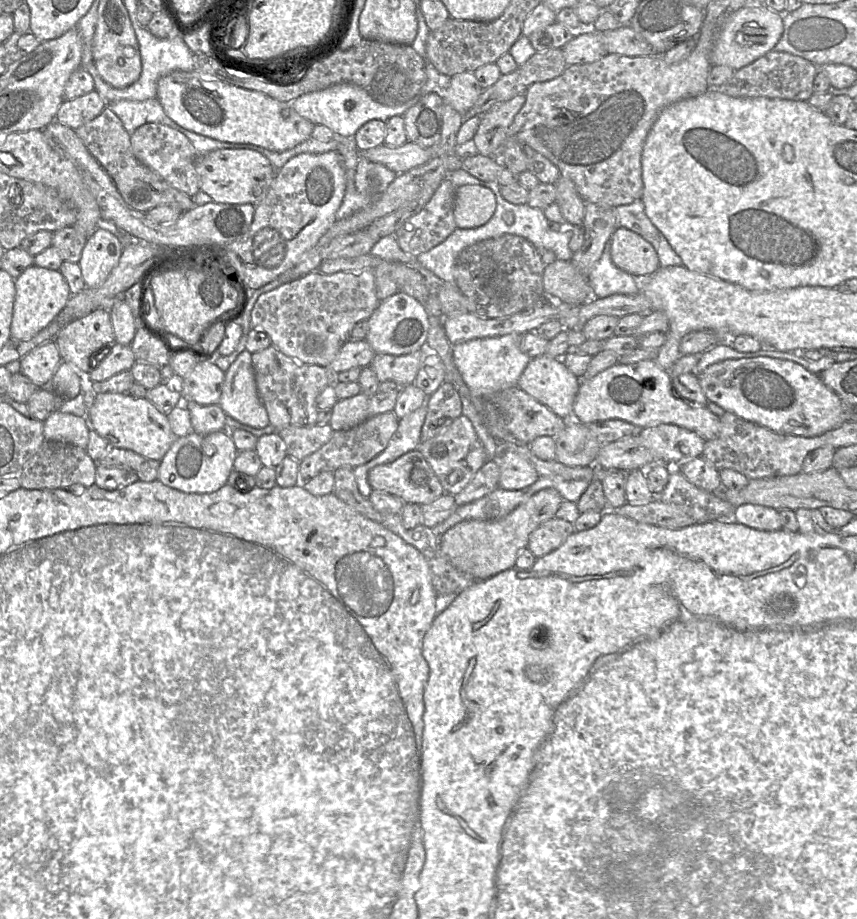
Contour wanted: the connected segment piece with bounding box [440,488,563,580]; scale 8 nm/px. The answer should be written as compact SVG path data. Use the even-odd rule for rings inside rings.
M546 488L535 493L511 513L496 521L465 520L448 529L440 538L442 554L459 571L476 580L490 578L514 567L518 554L527 547L530 534L543 522L556 516L563 499L554 488Z

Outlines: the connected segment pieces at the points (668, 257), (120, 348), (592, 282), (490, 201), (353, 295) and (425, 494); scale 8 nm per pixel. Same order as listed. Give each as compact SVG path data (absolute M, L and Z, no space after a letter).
M641 199L631 204L615 207L617 224L626 228L648 241L656 250L659 267L681 266L681 258L674 252L664 235L653 225L645 214L644 203Z
M114 343L109 348L98 348L97 358L93 359L94 369L89 373L93 382L105 381L123 371L130 371L136 363L130 345Z
M610 240L600 259L589 271L588 282L593 298L605 298L614 294L635 295L641 291L641 281L614 265L610 255Z
M479 185L456 188L454 220L457 228L471 229L486 224L496 209L494 193Z
M351 270L334 274L312 271L260 295L251 311L251 327L266 332L272 345L298 362L327 367L336 358L342 345L349 340L354 325L367 320L379 304L373 270Z
M418 450L405 453L391 463L375 466L368 472L368 482L373 490L398 496L405 504L429 504L445 494L438 477Z

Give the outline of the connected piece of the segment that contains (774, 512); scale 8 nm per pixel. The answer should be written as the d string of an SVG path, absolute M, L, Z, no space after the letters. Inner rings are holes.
M742 504L735 508L732 520L761 531L776 531L782 528L779 511L775 508Z

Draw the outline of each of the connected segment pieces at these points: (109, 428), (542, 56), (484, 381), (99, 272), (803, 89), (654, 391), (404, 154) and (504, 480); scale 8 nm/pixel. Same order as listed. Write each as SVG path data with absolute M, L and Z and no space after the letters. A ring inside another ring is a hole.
M98 393L88 412L88 421L90 429L106 439L110 447L132 450L153 460L161 461L177 438L167 415L145 397L133 397L128 393Z
M552 48L542 52L536 51L527 61L518 65L516 70L521 82L528 87L533 83L559 76L567 66L562 49Z
M511 333L498 337L474 339L452 346L454 364L471 396L489 397L502 390L517 386L517 382L531 358L520 349L524 334Z
M102 228L88 238L79 266L87 288L98 288L117 266L123 247L116 235Z
M773 49L773 50L767 52L766 54L764 54L763 56L759 57L755 61L751 62L750 64L735 71L732 78L728 82L726 82L722 86L720 86L719 88L711 88L711 89L717 89L718 91L720 91L728 96L736 97L736 98L768 97L768 98L787 99L787 100L795 100L795 101L807 101L810 98L810 96L813 94L813 81L814 81L814 77L815 77L818 69L819 69L819 67L817 65L813 64L812 62L810 62L807 59L804 59L800 56L796 56L796 55L793 55L793 54L790 54L787 52L778 52Z
M655 360L615 365L590 379L581 379L575 397L572 418L585 425L611 419L620 419L640 429L673 424L695 432L705 441L718 435L720 419L710 410L696 406L678 396L673 388L669 370L662 369Z
M409 141L400 147L388 147L383 144L360 151L359 160L360 158L382 164L396 174L400 174L428 162L431 159L431 148L423 148Z
M499 449L499 453L493 460L500 470L499 487L502 489L521 490L539 479L531 463L515 452Z

